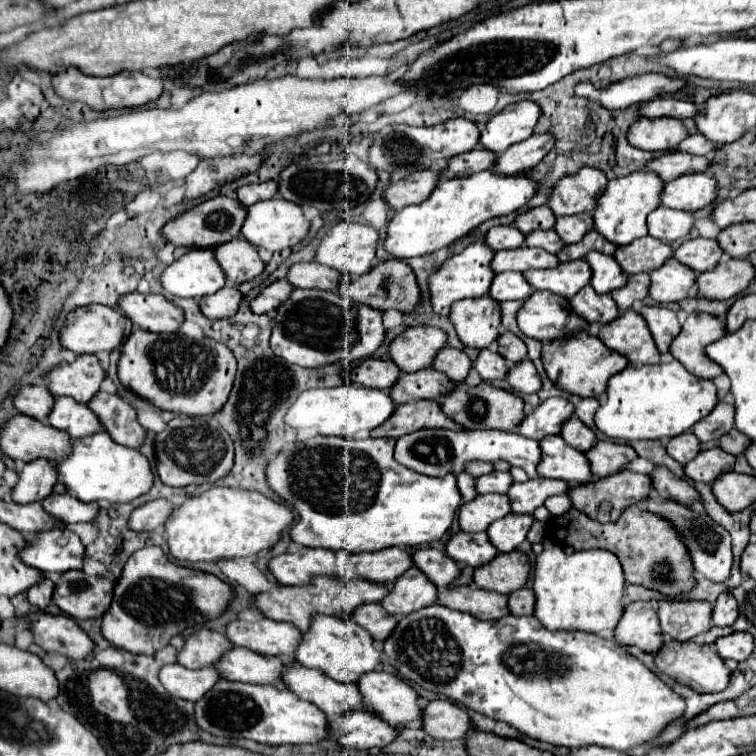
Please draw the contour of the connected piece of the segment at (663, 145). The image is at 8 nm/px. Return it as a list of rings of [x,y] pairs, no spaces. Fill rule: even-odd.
[[[639,118],[627,132],[629,144],[639,150],[659,152],[669,150],[673,152],[677,144],[687,136],[687,130],[681,120],[677,118]]]

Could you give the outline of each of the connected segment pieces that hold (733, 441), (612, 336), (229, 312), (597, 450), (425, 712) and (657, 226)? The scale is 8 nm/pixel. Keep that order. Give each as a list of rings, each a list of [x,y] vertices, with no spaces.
[[[735,428],[729,430],[725,436],[719,438],[719,446],[721,446],[727,454],[733,454],[733,456],[741,454],[749,444],[751,444],[751,440],[749,440],[745,434],[737,432]]]
[[[625,310],[613,322],[599,328],[599,338],[607,348],[623,354],[629,364],[657,364],[659,352],[645,320],[633,310]]]
[[[227,284],[219,292],[199,298],[197,304],[199,304],[203,316],[207,316],[211,320],[219,320],[219,318],[231,318],[239,308],[241,298],[243,298],[241,292],[235,286]]]
[[[595,442],[591,450],[585,452],[593,476],[609,476],[617,470],[623,468],[623,464],[631,462],[637,454],[631,446],[627,444],[617,444],[617,442]]]
[[[449,700],[427,702],[421,710],[421,722],[425,732],[435,740],[461,740],[471,728],[467,712]]]
[[[659,206],[647,216],[647,230],[653,238],[657,240],[677,240],[685,236],[693,226],[693,216],[683,210],[673,210],[673,208],[663,208]]]

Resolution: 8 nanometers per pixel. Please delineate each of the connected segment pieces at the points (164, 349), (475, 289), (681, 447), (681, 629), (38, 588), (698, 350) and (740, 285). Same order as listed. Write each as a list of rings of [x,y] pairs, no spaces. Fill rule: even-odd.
[[[145,330],[131,332],[121,346],[117,364],[117,376],[127,390],[161,410],[185,416],[219,412],[231,392],[235,370],[237,362],[229,348],[211,338],[195,340],[181,334],[149,334]]]
[[[483,242],[477,244],[469,244],[463,252],[447,258],[427,280],[429,286],[429,294],[431,294],[431,306],[433,312],[447,316],[449,308],[453,302],[463,300],[463,298],[477,298],[477,296],[485,296],[489,292],[489,284],[493,280],[493,270],[489,268],[489,260],[493,258],[493,250],[487,248]]]
[[[685,432],[683,436],[673,436],[667,444],[665,450],[671,458],[675,458],[679,464],[687,464],[699,454],[699,440],[693,436],[693,432]]]
[[[659,600],[657,614],[665,638],[691,640],[711,628],[711,604],[705,600]]]
[[[43,578],[39,584],[35,584],[33,588],[29,588],[27,598],[33,606],[45,610],[47,604],[51,602],[51,594],[53,594],[53,582],[49,578]]]
[[[691,314],[681,332],[673,338],[669,346],[669,354],[679,360],[687,372],[697,378],[715,378],[723,374],[723,370],[705,358],[703,348],[725,334],[725,324],[719,322],[711,314]]]
[[[729,260],[709,272],[697,274],[697,298],[727,300],[743,292],[753,280],[755,270],[747,260]]]

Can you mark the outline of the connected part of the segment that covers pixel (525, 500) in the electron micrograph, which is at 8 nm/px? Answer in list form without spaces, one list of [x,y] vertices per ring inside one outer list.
[[[535,478],[523,484],[513,482],[507,496],[511,502],[511,512],[515,514],[531,514],[537,506],[541,506],[553,494],[565,494],[569,486],[561,480]]]

